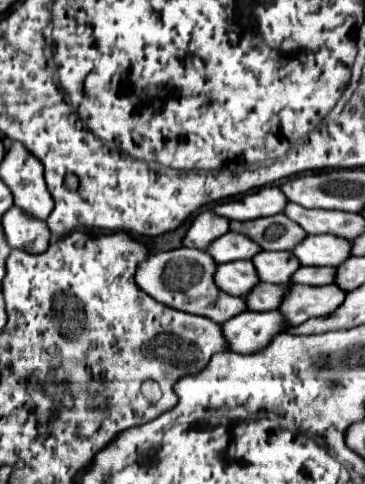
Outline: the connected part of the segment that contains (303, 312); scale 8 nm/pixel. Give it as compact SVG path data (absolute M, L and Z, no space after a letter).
M290 285L278 311L284 315L284 321L290 325L300 325L312 317L324 317L332 313L346 293L336 285L308 287L308 285Z

